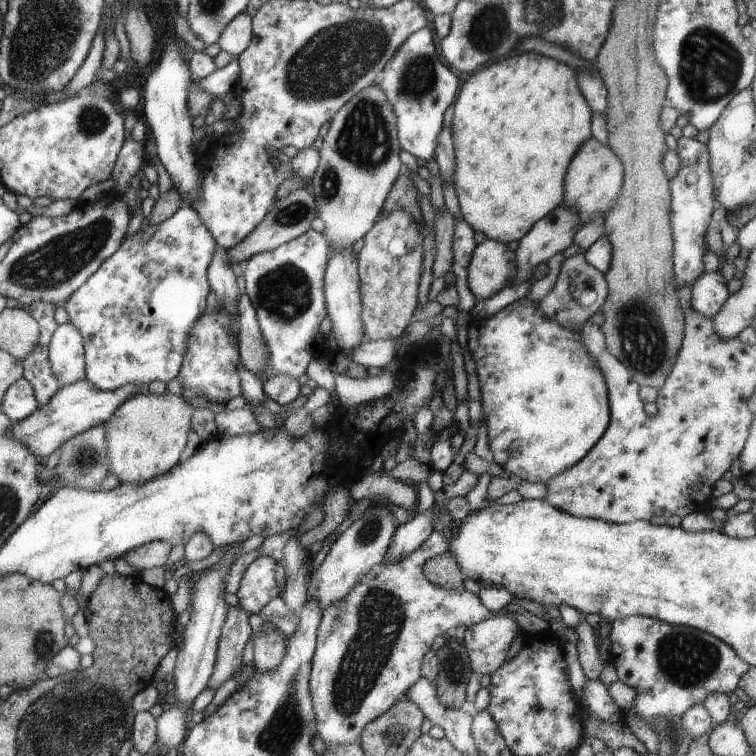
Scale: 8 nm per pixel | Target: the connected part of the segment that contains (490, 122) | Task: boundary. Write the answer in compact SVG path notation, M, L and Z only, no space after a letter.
M529 52L517 54L517 56L503 57L498 61L492 61L486 65L489 68L475 71L477 74L471 74L459 88L459 93L453 101L453 117L451 120L451 138L453 143L453 152L455 155L455 174L453 174L453 186L457 194L459 212L461 218L469 224L474 232L481 232L486 239L508 244L511 241L518 240L525 236L526 232L537 220L551 212L555 206L559 205L563 198L563 178L567 170L567 165L571 157L577 152L577 148L591 136L590 122L591 110L585 104L585 99L579 87L577 86L577 74L575 69L569 68L561 61L543 56L540 53Z

